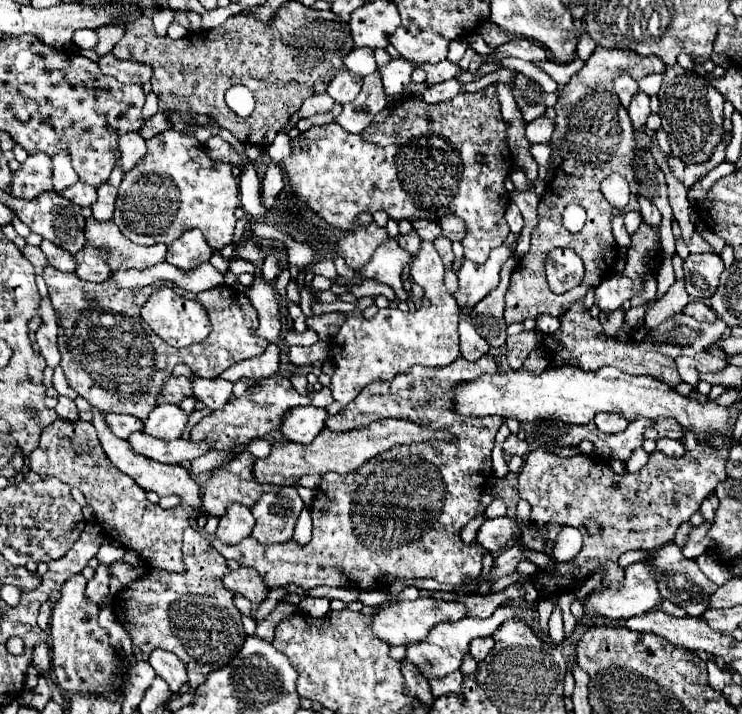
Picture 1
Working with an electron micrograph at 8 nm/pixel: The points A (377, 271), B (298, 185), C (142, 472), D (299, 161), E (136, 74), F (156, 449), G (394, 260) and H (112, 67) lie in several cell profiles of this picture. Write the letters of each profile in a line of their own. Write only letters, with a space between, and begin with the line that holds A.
A G
B D
C
E H
F

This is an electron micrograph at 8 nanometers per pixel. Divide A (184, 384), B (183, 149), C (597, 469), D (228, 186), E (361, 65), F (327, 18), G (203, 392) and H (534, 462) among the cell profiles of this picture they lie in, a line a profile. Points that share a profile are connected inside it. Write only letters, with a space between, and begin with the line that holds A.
A
B D
C H
E
F
G

